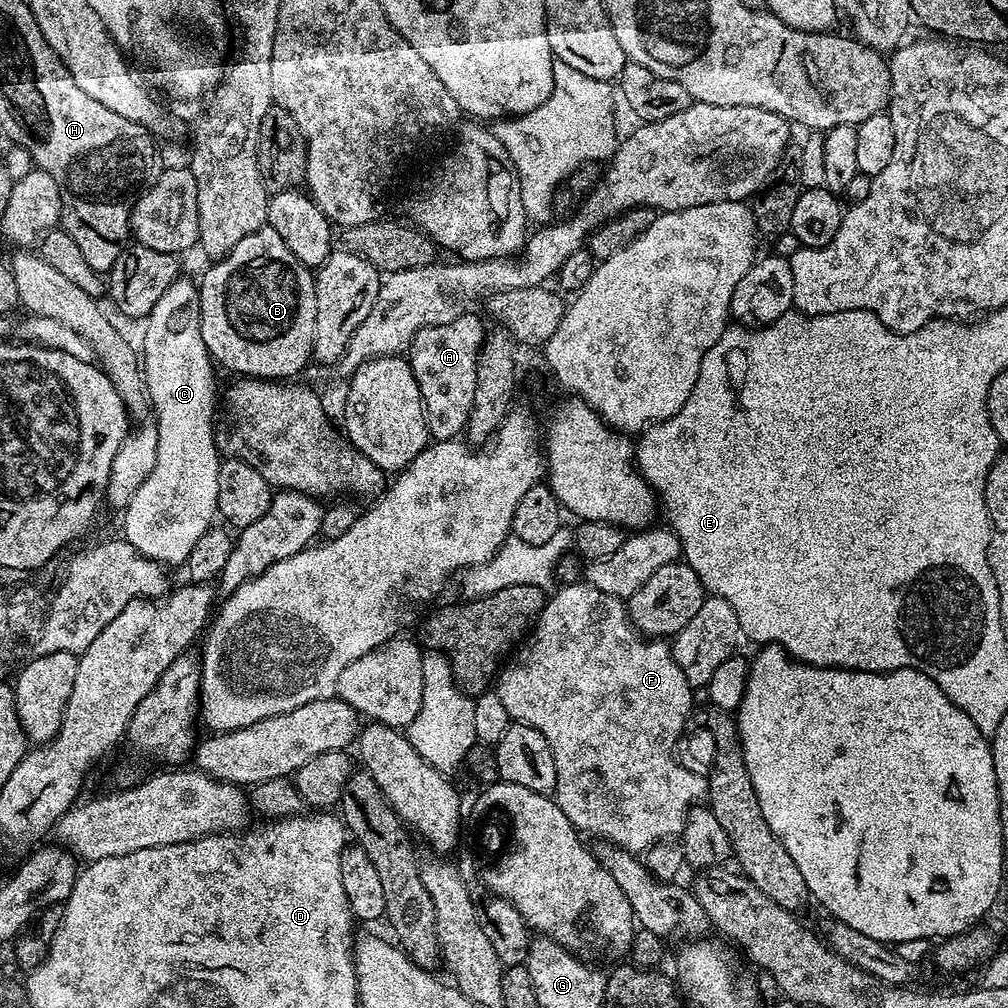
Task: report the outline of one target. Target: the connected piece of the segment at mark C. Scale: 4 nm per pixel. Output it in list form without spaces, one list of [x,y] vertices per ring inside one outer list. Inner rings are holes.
[[[177,278],[170,290],[162,294],[160,304],[154,306],[143,325],[145,328],[142,371],[144,387],[148,390],[150,408],[154,416],[156,412],[154,423],[158,430],[157,463],[154,470],[150,470],[150,478],[142,482],[142,486],[138,486],[134,498],[130,498],[128,507],[122,512],[123,539],[133,544],[146,558],[157,560],[162,566],[183,565],[190,550],[194,550],[195,544],[198,543],[198,538],[202,538],[202,534],[206,534],[209,528],[213,527],[218,516],[218,474],[222,456],[216,447],[216,433],[210,430],[210,425],[218,416],[217,369],[214,367],[212,356],[202,344],[200,290],[197,281],[184,279]]]

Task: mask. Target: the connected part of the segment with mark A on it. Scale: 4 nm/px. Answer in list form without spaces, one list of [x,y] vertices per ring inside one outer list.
[[[458,314],[454,322],[442,326],[419,328],[413,336],[411,347],[406,352],[406,359],[412,366],[412,373],[418,382],[418,390],[424,403],[424,418],[428,421],[428,434],[433,441],[450,440],[459,437],[467,429],[468,415],[474,402],[474,386],[478,382],[478,360],[480,348],[484,345],[486,327],[476,316]]]

